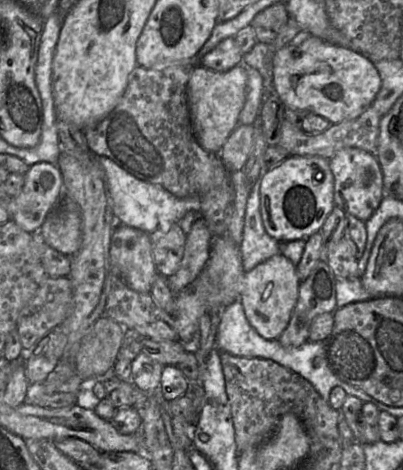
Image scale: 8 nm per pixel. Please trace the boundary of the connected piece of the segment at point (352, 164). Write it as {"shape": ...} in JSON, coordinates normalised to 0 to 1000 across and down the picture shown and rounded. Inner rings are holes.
{"shape":[[[851,315],[816,338],[816,355],[829,377],[831,438],[908,472],[953,417],[948,364],[931,328],[891,315]]]}

